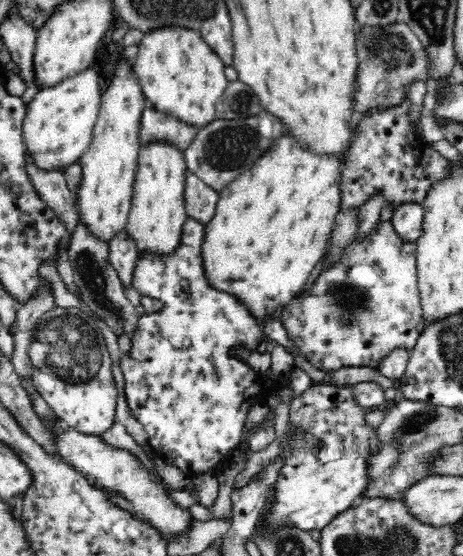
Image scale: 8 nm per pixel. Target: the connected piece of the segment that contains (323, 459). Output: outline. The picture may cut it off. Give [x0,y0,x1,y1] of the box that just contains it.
[270,381,383,530]

